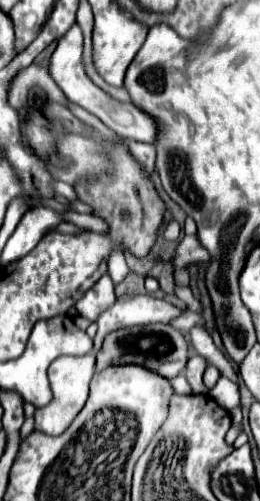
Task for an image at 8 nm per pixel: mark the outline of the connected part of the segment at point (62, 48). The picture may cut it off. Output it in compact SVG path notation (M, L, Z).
M74 22L72 28L60 38L58 48L54 50L52 58L50 58L50 76L54 78L54 82L60 86L60 90L68 96L68 100L72 100L74 104L86 108L90 114L98 116L108 128L112 128L118 136L128 138L128 140L138 140L138 142L152 142L158 134L158 126L156 122L144 114L140 108L136 108L130 102L118 102L112 96L104 94L84 72L82 66L82 32L80 26Z

